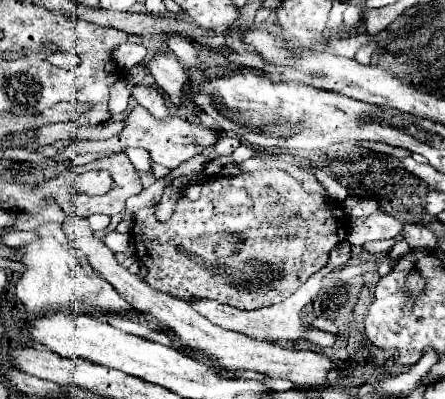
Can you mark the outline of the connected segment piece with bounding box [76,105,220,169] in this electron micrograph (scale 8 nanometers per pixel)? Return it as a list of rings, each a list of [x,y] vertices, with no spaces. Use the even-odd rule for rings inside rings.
[[[136,105],[132,109],[132,113],[128,115],[128,125],[124,127],[124,131],[120,135],[100,141],[82,140],[77,143],[76,153],[78,155],[100,153],[100,151],[120,153],[120,151],[126,151],[129,147],[142,147],[142,149],[150,151],[154,163],[160,163],[160,165],[172,169],[172,167],[178,167],[180,163],[188,161],[190,157],[198,155],[196,143],[204,143],[204,149],[212,147],[218,141],[218,135],[220,135],[220,131],[214,129],[214,127],[206,127],[202,123],[200,125],[188,123],[188,121],[182,121],[180,117],[168,117],[166,121],[158,121],[142,105]]]

